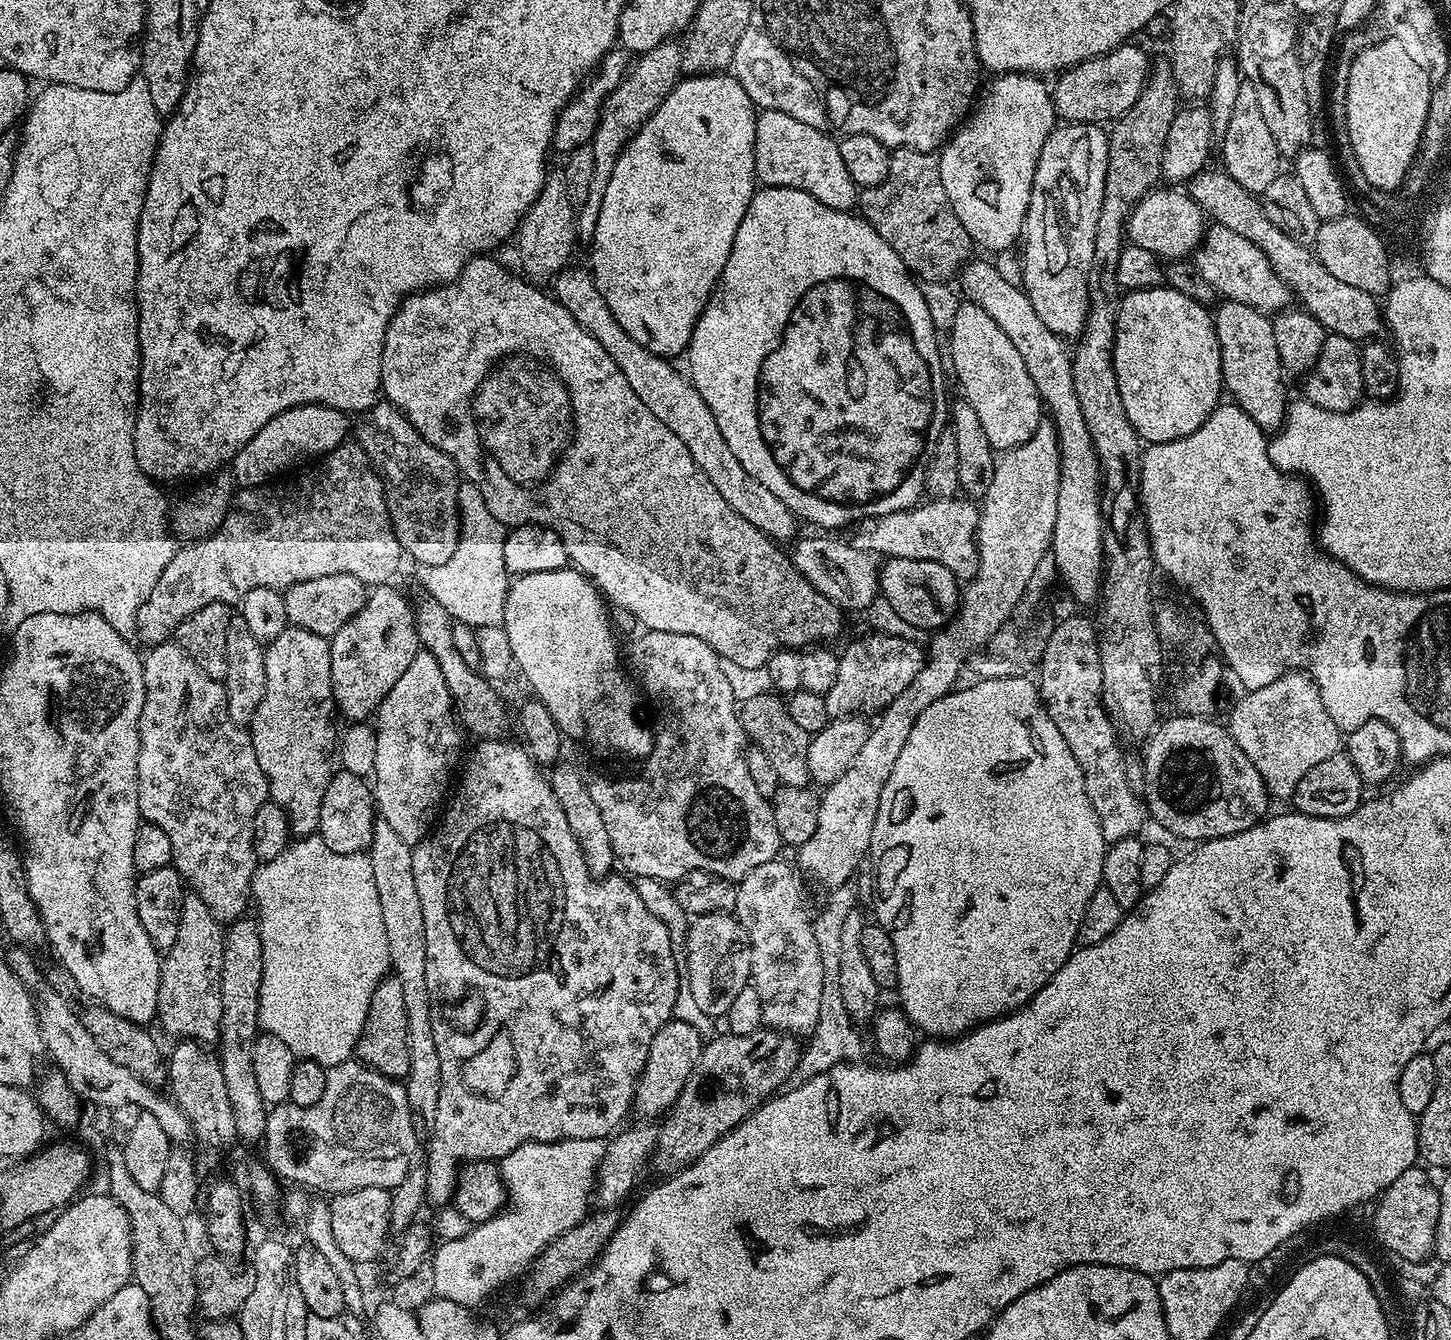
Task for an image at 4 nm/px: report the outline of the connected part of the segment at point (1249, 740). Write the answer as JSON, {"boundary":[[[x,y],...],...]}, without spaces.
{"boundary":[[[1299,670],[1284,673],[1267,686],[1247,692],[1241,697],[1233,706],[1226,726],[1238,746],[1242,747],[1243,753],[1262,774],[1263,781],[1269,788],[1269,795],[1275,799],[1276,797],[1284,798],[1284,800],[1291,799],[1299,780],[1308,770],[1339,753],[1342,746],[1340,728],[1334,722],[1334,718],[1327,713],[1321,695],[1317,692],[1316,684],[1307,676],[1307,673]]]}

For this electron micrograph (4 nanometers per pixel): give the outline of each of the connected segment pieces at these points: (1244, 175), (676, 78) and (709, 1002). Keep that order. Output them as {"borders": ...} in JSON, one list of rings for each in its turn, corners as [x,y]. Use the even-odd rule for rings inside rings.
{"borders":[[[[1241,83],[1238,98],[1234,102],[1234,111],[1230,113],[1228,129],[1222,134],[1222,140],[1224,140],[1223,171],[1247,192],[1263,194],[1266,186],[1270,186],[1270,182],[1274,182],[1274,178],[1281,175],[1282,157],[1274,142],[1274,134],[1270,134],[1266,121],[1262,118],[1262,109],[1258,107],[1258,94],[1252,84]]],[[[675,39],[664,41],[648,52],[641,52],[635,57],[628,73],[620,80],[620,85],[608,95],[600,111],[600,121],[596,132],[592,135],[590,145],[594,154],[594,182],[590,182],[590,198],[575,213],[576,235],[581,241],[591,241],[594,230],[598,226],[598,210],[602,210],[602,194],[606,194],[606,182],[610,182],[610,174],[614,174],[614,164],[622,154],[622,150],[634,138],[634,134],[662,106],[662,102],[674,90],[674,86],[682,79],[683,47]]],[[[727,912],[704,913],[689,923],[688,935],[682,945],[682,964],[686,969],[686,992],[692,995],[692,1004],[704,1016],[727,1017],[730,1002],[752,979],[752,947],[746,930],[735,915]]]]}

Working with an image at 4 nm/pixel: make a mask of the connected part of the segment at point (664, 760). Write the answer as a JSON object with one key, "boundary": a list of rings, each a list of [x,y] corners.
{"boundary":[[[644,630],[641,633],[641,636],[629,646],[628,652],[626,648],[626,660],[627,663],[628,660],[632,663],[637,678],[644,683],[644,692],[648,695],[649,702],[656,707],[656,716],[660,719],[657,724],[654,724],[652,752],[643,757],[644,769],[641,770],[640,776],[628,776],[625,780],[611,780],[608,776],[600,776],[597,780],[589,779],[587,786],[590,790],[590,798],[594,798],[594,806],[598,806],[598,810],[602,810],[602,822],[606,822],[606,830],[610,834],[610,846],[616,855],[616,864],[624,867],[623,871],[629,877],[645,876],[665,882],[679,882],[689,872],[706,871],[712,875],[721,876],[722,879],[739,882],[746,874],[750,874],[750,870],[754,870],[754,866],[762,866],[762,862],[777,859],[781,855],[782,841],[778,834],[778,826],[774,826],[774,814],[770,801],[762,798],[762,794],[758,794],[758,790],[750,778],[746,737],[744,728],[740,725],[738,702],[730,690],[730,684],[726,682],[725,665],[722,663],[720,655],[710,646],[706,646],[706,642],[702,642],[702,638],[673,632]]]}

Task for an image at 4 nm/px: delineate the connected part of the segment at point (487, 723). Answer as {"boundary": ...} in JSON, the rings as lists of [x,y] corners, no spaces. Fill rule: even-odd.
{"boundary":[[[423,598],[415,601],[416,633],[420,639],[420,647],[425,652],[434,656],[434,662],[438,662],[442,670],[442,678],[445,679],[446,690],[452,699],[452,707],[456,719],[465,729],[468,728],[476,735],[476,738],[494,740],[504,738],[508,733],[508,708],[500,701],[500,696],[495,692],[493,685],[480,675],[477,669],[466,666],[458,650],[454,650],[454,634],[452,633],[453,619],[448,616],[446,610],[435,600]]]}

